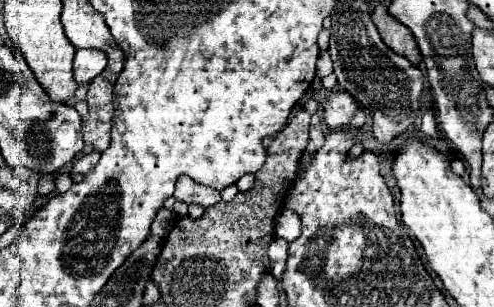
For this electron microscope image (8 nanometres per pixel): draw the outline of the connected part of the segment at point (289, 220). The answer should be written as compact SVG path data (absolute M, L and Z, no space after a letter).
M283 210L277 218L277 224L275 224L275 232L277 236L285 238L287 242L293 242L297 236L299 236L299 230L301 230L301 222L299 222L299 216L291 210Z

